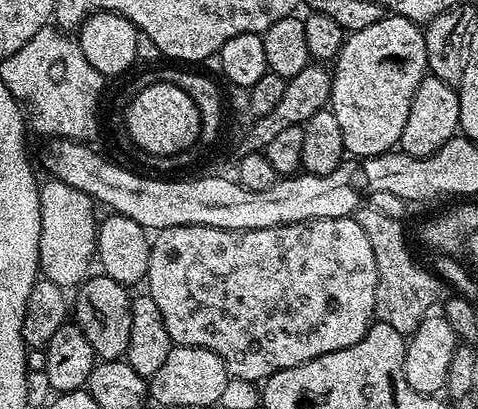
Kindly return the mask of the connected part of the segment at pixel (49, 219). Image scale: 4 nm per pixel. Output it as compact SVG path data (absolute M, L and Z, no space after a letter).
M57 181L43 182L38 189L40 197L40 253L39 272L48 281L64 289L74 289L91 274L96 259L96 240L99 220L94 219L96 204L88 193L72 189Z

